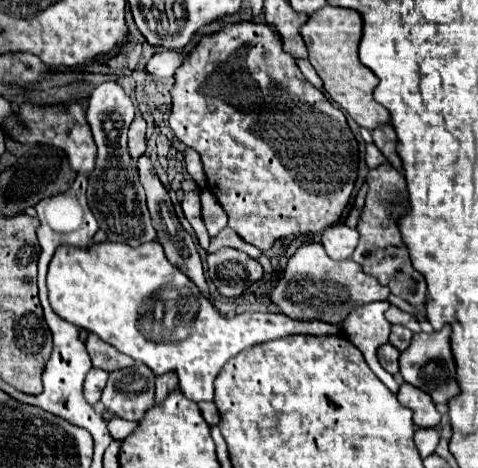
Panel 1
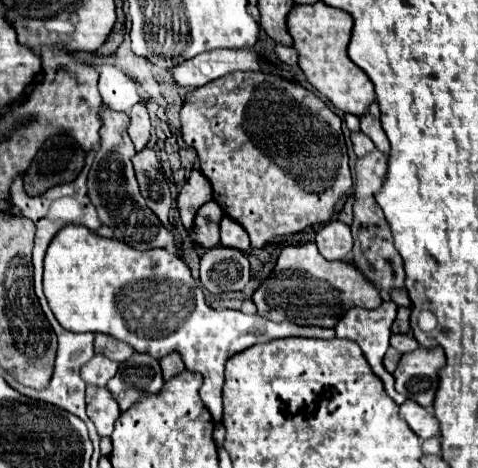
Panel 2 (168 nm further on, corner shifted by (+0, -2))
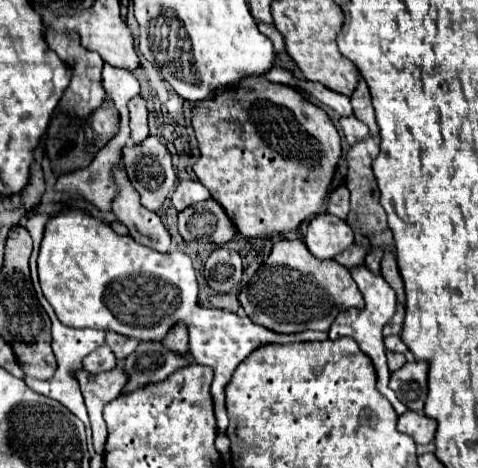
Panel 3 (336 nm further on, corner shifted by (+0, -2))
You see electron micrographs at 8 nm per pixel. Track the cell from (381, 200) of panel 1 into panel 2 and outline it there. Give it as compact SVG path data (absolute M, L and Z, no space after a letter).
M377 149L357 161L357 175L355 175L357 183L355 183L355 203L353 203L355 219L351 225L355 247L353 247L351 257L371 283L375 283L379 289L391 293L395 289L405 289L405 271L403 271L403 259L401 259L399 251L393 247L391 229L385 221L383 209L375 201L375 193L383 187L383 183L387 179L387 161L389 161L387 155L383 155Z

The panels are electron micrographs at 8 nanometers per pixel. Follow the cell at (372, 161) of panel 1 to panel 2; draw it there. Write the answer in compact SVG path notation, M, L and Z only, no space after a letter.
M361 131L359 133L351 133L351 141L353 141L357 157L363 157L363 155L367 155L367 153L371 153L375 149L375 145L371 143L371 139L367 135L363 135Z

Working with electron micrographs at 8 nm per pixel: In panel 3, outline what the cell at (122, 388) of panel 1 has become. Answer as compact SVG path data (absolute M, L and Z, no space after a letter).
M159 341L139 343L133 355L129 355L123 363L123 369L129 373L129 383L125 385L123 393L143 387L147 383L163 381L175 369L185 367L189 363L189 355L175 355L173 351L167 351Z

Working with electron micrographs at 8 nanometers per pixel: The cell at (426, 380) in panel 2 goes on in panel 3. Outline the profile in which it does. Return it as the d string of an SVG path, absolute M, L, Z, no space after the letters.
M407 361L399 371L391 373L389 387L397 393L397 399L415 413L423 413L427 397L427 371L429 365L425 361Z

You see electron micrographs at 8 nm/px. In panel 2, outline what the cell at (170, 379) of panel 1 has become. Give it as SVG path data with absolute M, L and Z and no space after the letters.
M177 353L167 355L167 357L163 359L163 363L161 363L163 381L171 381L171 379L173 379L175 375L179 375L183 369L185 369L185 365L183 365L183 361L181 361L181 357L179 357Z

